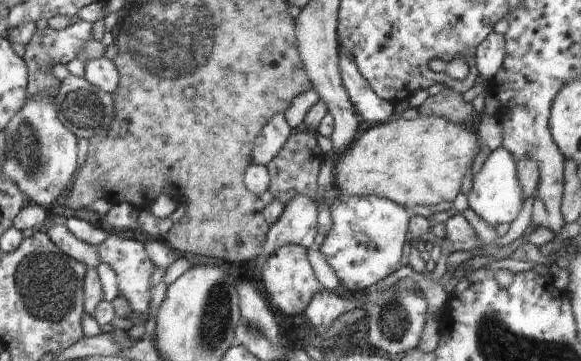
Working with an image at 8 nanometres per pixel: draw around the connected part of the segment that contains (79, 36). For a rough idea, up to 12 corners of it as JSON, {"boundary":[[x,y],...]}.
{"boundary":[[85,20],[38,30],[24,45],[27,100],[48,94],[60,81],[50,66],[76,57],[93,24]]}

